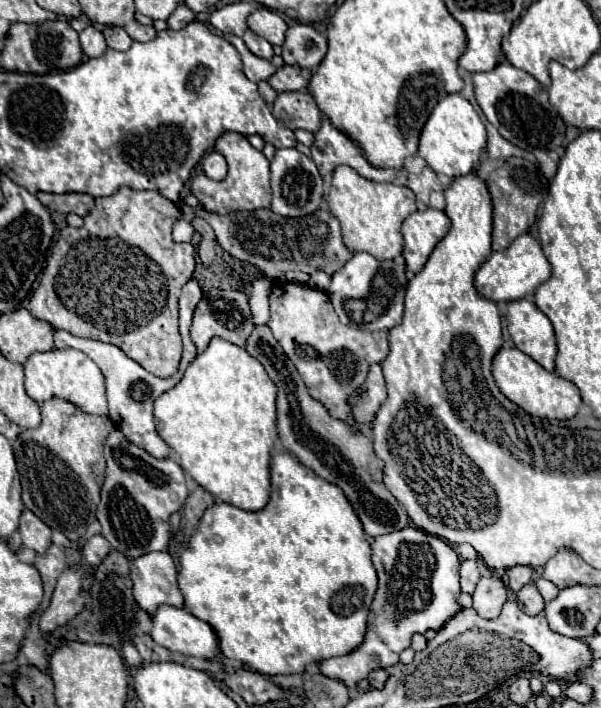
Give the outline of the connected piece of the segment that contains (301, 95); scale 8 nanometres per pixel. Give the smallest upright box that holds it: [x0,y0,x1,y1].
[273,91,321,133]

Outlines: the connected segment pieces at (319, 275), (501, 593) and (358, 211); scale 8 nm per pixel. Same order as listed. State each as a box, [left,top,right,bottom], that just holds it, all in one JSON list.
[[309,271,331,291],[473,577,507,619],[329,165,417,259]]

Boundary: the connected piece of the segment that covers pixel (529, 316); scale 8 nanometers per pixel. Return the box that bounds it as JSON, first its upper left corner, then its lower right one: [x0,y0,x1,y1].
[507,299,557,371]

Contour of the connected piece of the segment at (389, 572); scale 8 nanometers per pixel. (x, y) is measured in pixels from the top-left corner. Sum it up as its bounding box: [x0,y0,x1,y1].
[321,527,461,689]

